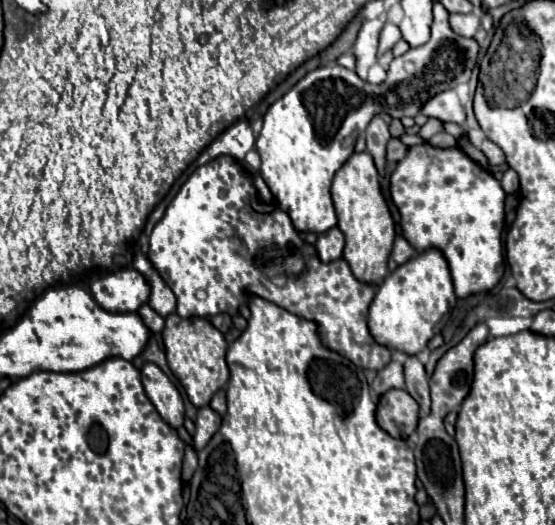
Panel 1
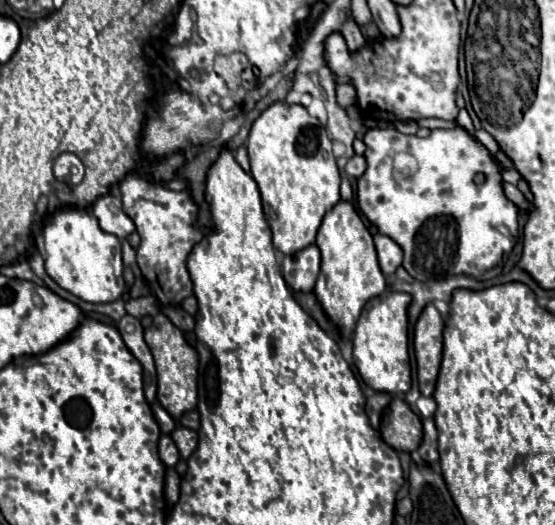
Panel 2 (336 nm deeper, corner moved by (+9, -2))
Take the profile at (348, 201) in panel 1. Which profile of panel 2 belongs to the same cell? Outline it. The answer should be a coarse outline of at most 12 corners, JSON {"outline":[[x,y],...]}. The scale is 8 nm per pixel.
{"outline":[[349,202],[319,226],[313,292],[347,342],[387,288],[369,230]]}

